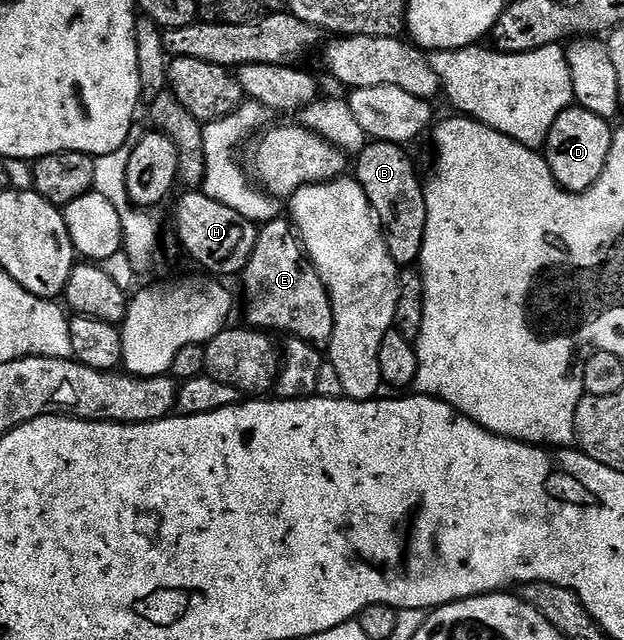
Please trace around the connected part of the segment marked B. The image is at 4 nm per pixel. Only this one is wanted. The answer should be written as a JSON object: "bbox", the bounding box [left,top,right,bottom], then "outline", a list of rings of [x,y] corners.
{"bbox":[354,139,428,266],"outline":[[[373,139],[365,143],[364,149],[354,160],[354,178],[362,186],[362,190],[366,190],[366,198],[370,198],[370,206],[380,220],[390,258],[394,258],[397,266],[412,266],[422,254],[428,215],[422,176],[420,180],[411,158],[404,152],[407,151],[401,145],[385,140]]]}

